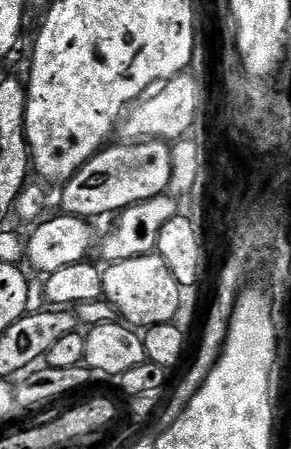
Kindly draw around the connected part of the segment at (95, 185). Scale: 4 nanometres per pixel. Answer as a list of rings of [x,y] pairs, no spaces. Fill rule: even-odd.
[[[167,142],[117,144],[103,147],[93,159],[84,163],[84,167],[80,167],[73,179],[61,186],[63,214],[87,219],[106,217],[109,213],[117,215],[136,203],[161,197],[169,190],[174,153]]]

